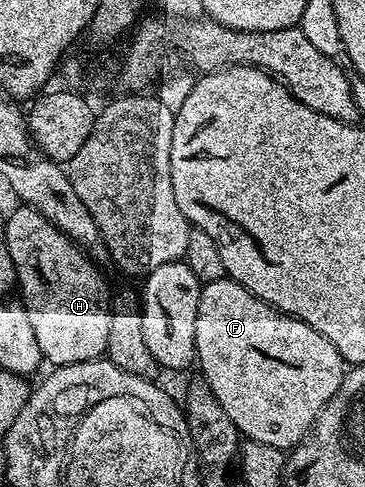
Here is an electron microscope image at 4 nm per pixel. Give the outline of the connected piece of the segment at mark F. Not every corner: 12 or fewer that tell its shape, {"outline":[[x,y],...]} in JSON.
{"outline":[[226,276],[197,304],[202,381],[244,439],[298,447],[345,373]]}

